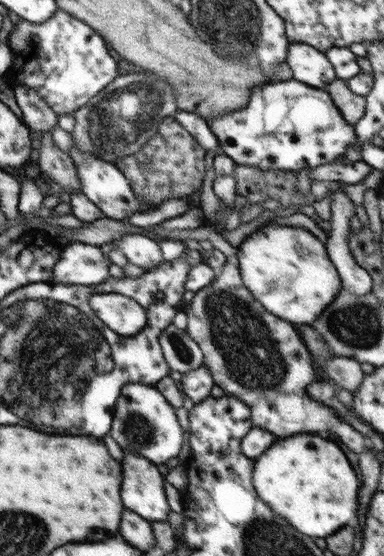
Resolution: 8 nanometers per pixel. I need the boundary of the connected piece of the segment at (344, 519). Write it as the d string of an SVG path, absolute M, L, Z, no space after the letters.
M304 432L286 440L278 439L257 459L252 482L258 496L272 512L306 536L327 538L356 518L358 478L344 452L330 437Z

